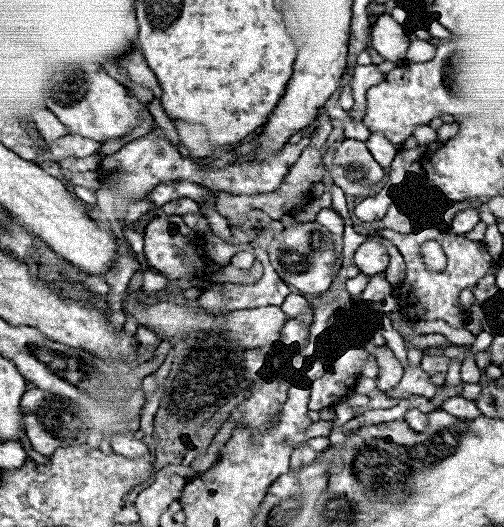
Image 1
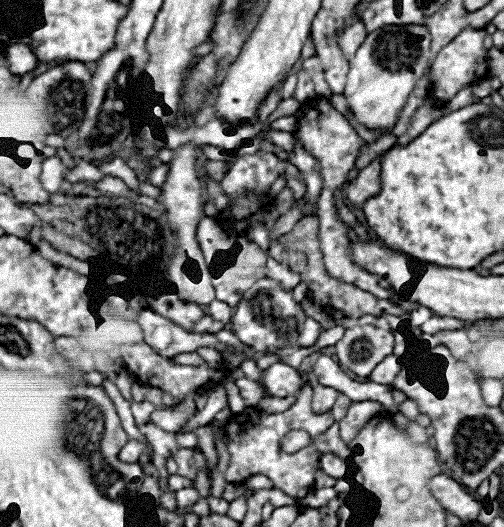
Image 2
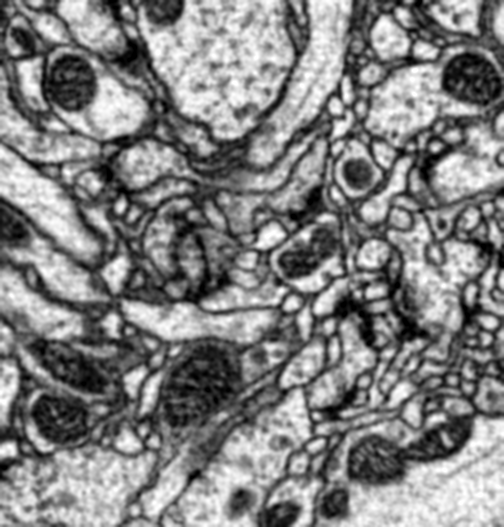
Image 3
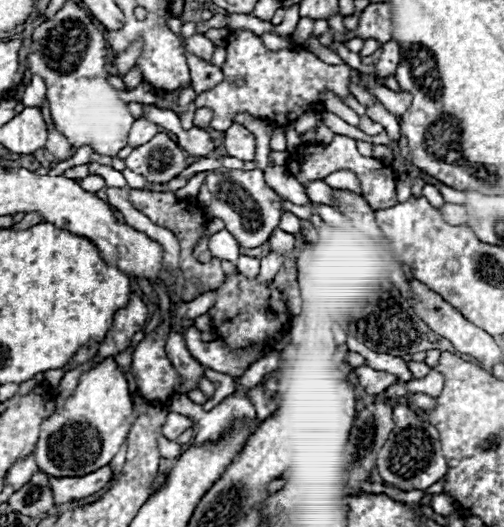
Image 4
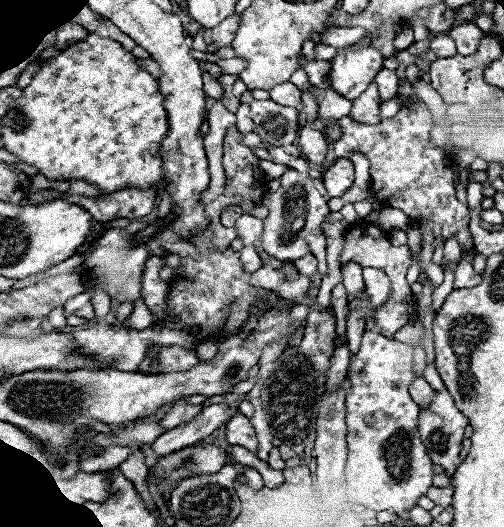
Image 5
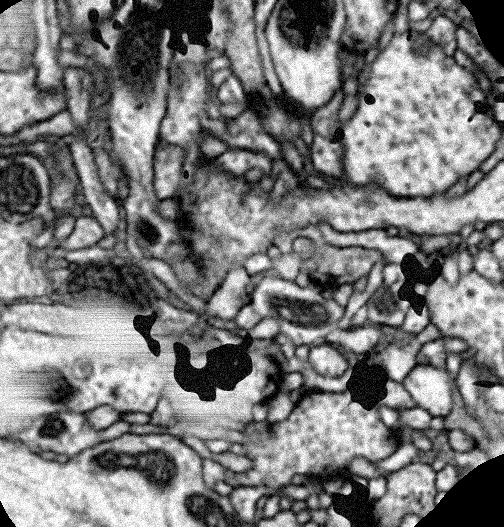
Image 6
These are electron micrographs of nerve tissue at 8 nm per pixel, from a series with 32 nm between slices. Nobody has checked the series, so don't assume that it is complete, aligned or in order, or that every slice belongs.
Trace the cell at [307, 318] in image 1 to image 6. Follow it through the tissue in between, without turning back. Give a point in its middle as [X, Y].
[247, 318]

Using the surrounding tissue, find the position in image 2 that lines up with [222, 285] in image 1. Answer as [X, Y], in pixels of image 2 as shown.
[225, 238]

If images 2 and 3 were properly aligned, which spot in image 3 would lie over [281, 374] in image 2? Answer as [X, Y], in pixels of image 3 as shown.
[366, 255]

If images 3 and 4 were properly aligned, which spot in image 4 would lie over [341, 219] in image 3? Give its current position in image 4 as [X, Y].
[206, 176]

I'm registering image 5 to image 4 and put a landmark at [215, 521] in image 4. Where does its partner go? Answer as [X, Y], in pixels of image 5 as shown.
[29, 398]

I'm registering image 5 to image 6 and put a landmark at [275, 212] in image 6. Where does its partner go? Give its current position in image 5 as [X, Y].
[198, 247]

